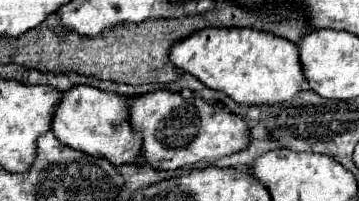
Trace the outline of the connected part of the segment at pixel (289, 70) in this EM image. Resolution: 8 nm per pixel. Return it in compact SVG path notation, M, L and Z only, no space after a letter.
M202 29L176 43L170 51L176 67L200 79L206 87L226 93L240 105L284 103L306 85L298 47L258 29Z

